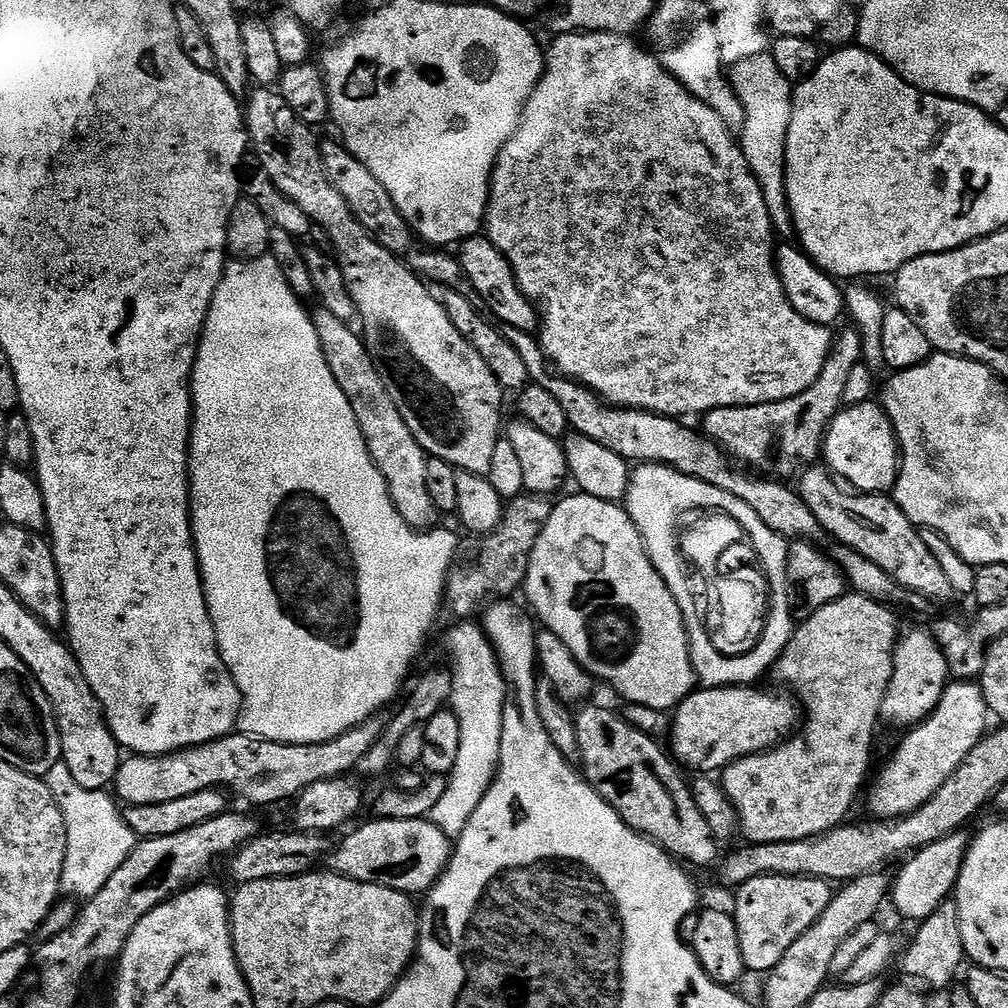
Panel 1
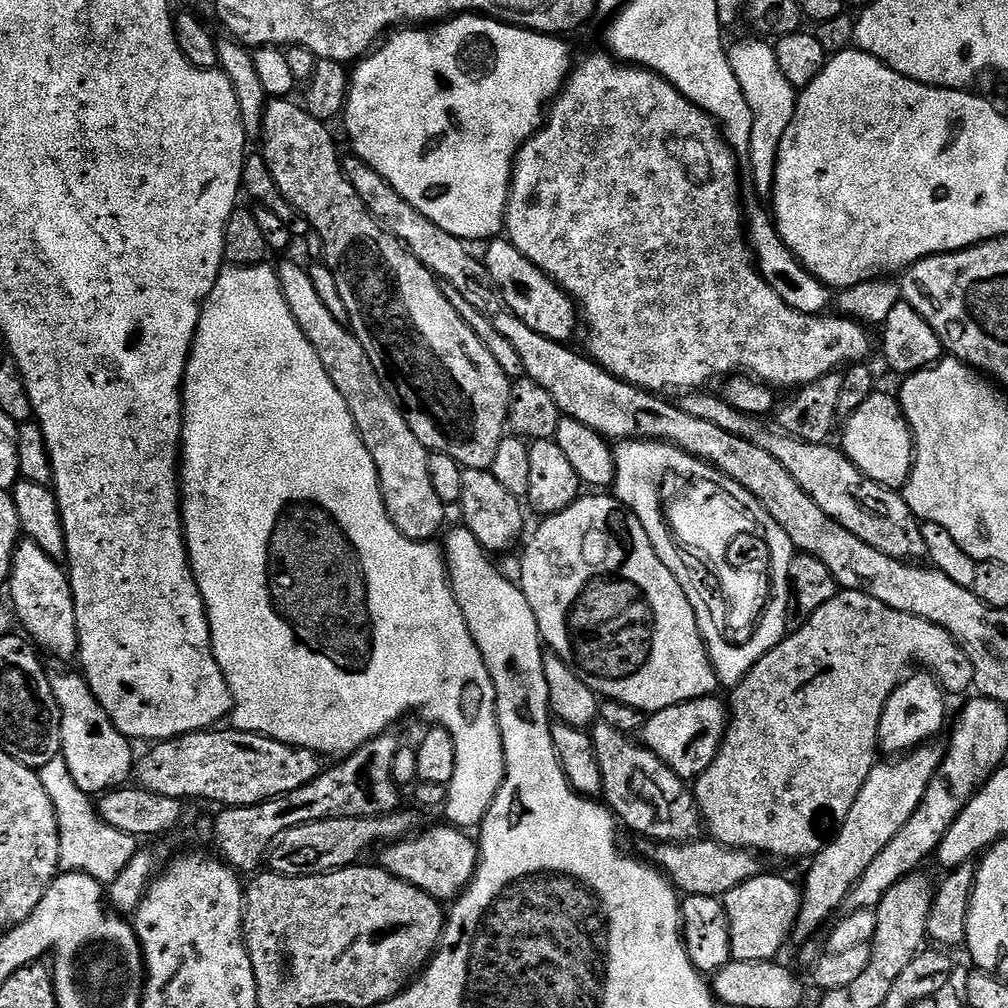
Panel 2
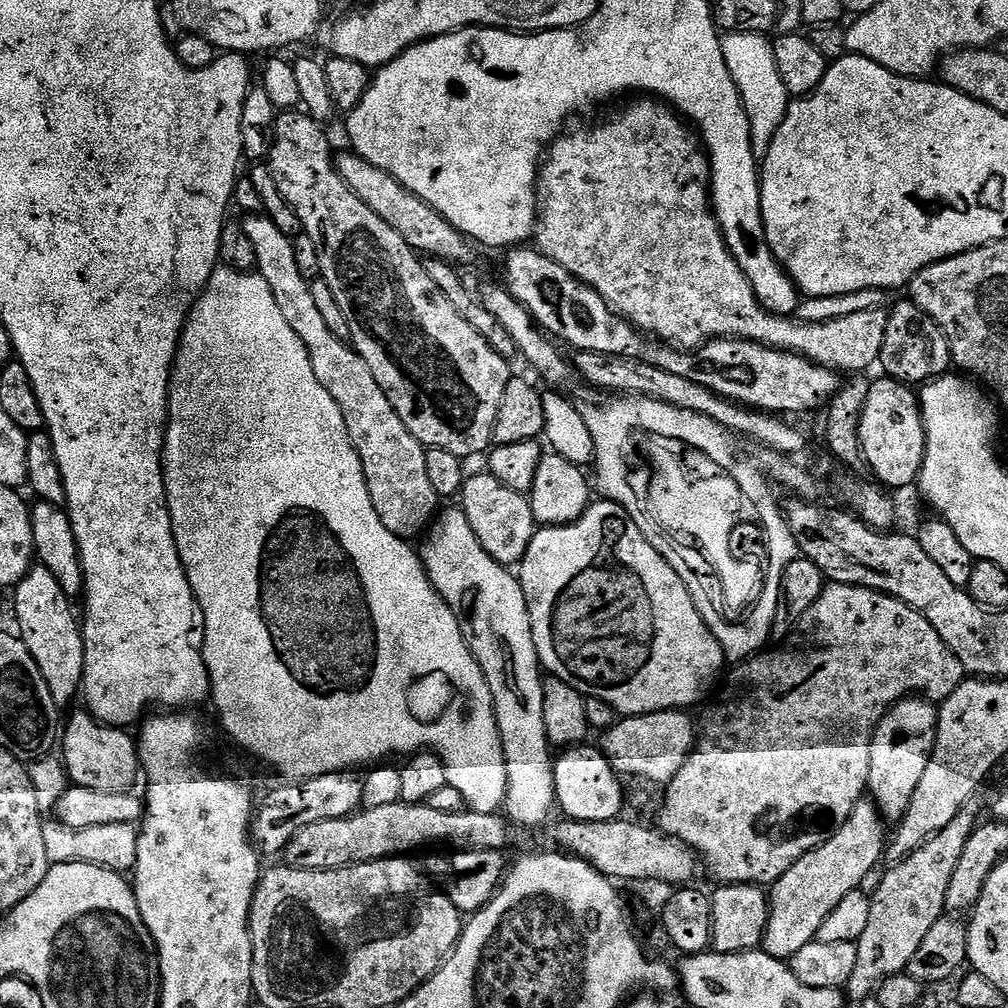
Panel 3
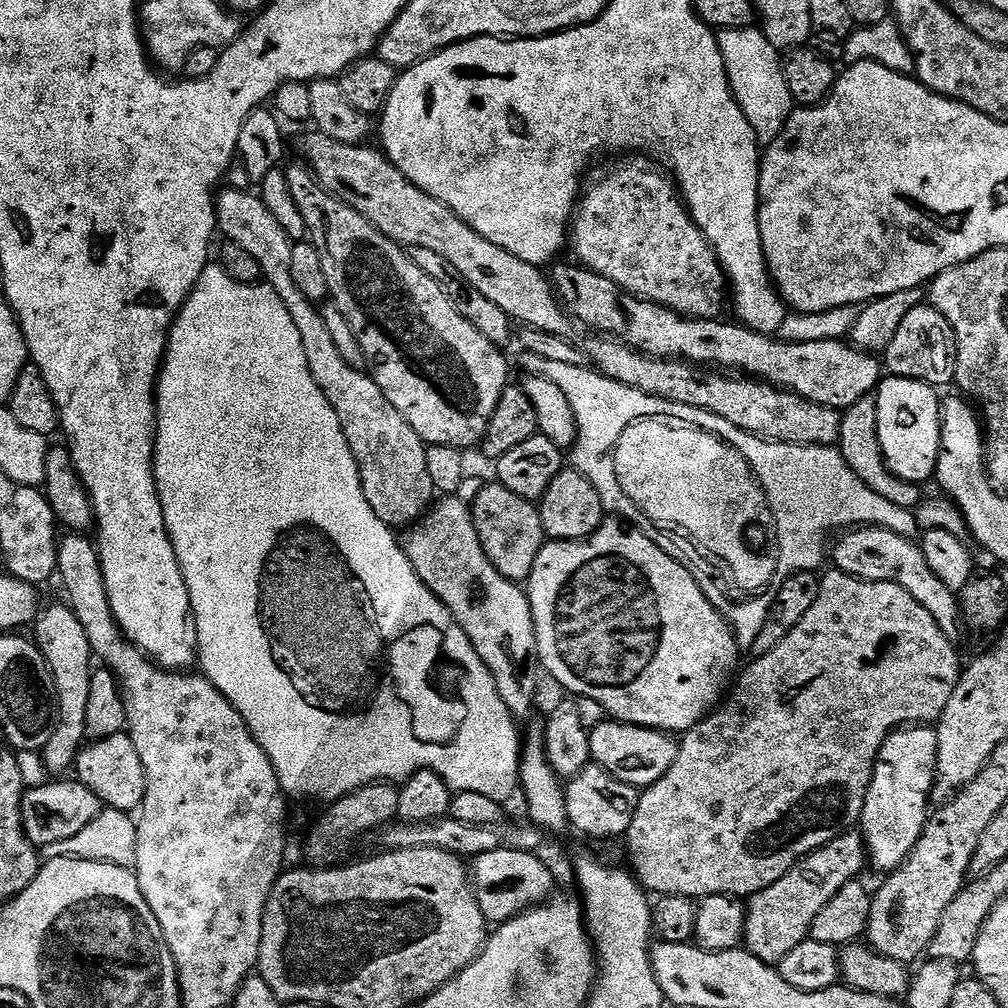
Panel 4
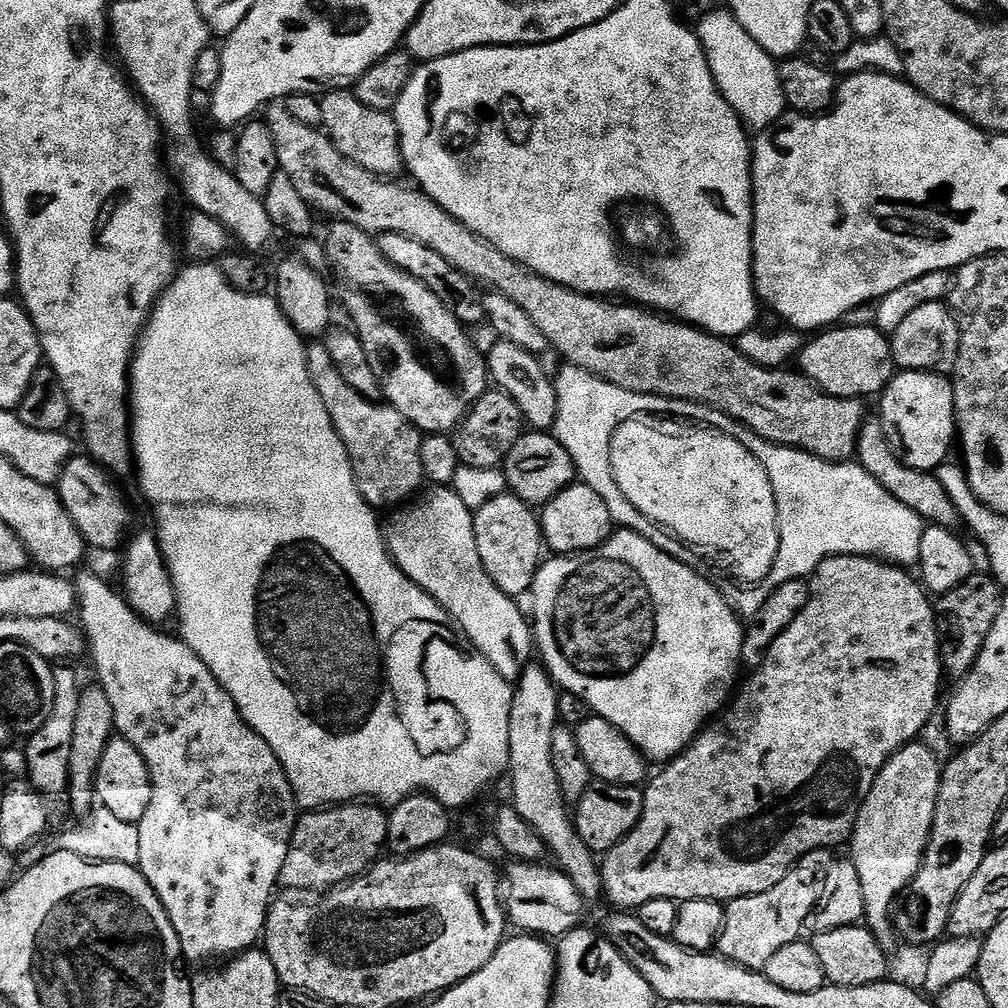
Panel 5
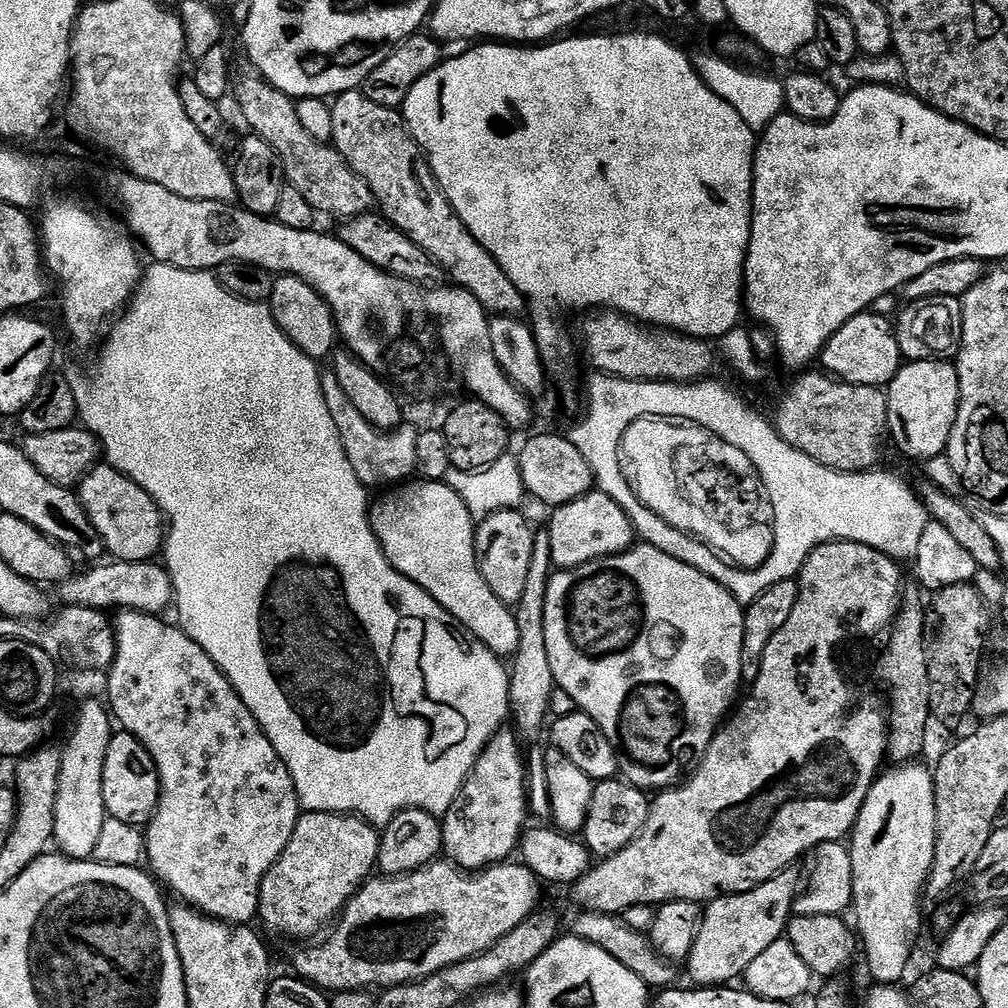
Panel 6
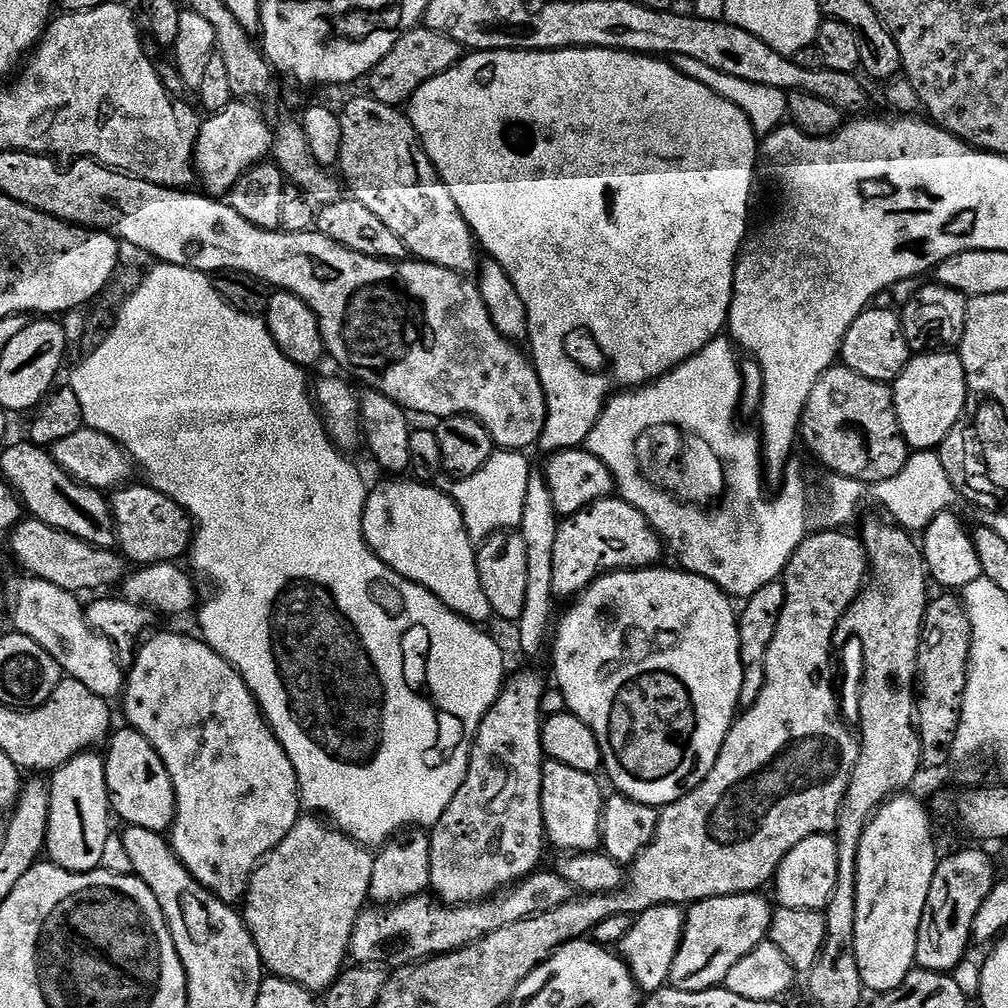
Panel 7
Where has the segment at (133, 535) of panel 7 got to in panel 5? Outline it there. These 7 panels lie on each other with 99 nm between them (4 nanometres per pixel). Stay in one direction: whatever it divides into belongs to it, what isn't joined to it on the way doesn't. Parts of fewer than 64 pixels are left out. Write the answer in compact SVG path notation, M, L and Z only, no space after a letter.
M84 454L73 455L64 465L60 475L60 501L89 549L97 548L100 552L112 552L116 547L119 549L129 535L128 527L132 524L132 512L128 509L127 498L116 489L115 483L117 484L117 481L105 469Z

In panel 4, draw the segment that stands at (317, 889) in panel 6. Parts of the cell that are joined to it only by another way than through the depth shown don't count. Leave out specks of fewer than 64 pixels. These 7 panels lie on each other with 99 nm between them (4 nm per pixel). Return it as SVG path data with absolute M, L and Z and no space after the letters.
M392 782L368 784L350 792L340 800L331 801L324 812L324 817L312 828L312 837L308 840L309 861L320 866L336 866L349 859L348 851L359 836L367 832L375 833L383 829L389 822L395 821L400 815L398 806L399 787Z

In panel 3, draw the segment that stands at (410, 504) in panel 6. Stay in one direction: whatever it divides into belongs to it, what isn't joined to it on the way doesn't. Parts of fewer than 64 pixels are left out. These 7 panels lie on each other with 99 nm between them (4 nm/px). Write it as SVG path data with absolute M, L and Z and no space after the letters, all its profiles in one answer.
M455 507L448 508L445 512L443 509L439 513L438 519L427 529L423 537L424 545L419 545L418 555L437 594L444 599L446 606L450 606L452 613L460 618L464 640L490 686L500 740L504 743L504 761L508 767L508 796L504 800L503 811L513 825L525 824L528 828L536 828L547 822L548 815L552 808L554 812L557 803L552 773L554 752L548 742L546 718L542 714L544 680L532 637L526 598L519 579L513 573L511 576L508 573L511 571L505 565L494 562L494 558L490 558L490 554L482 550L482 542L478 542L474 530L470 530L470 522L463 507Z

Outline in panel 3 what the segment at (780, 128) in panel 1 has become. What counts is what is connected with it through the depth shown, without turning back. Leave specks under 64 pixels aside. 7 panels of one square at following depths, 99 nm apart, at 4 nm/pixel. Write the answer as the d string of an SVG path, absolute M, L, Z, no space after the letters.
M727 33L721 39L721 44L730 78L734 78L734 86L738 86L738 94L744 103L746 118L750 118L752 149L757 158L763 158L770 150L770 142L774 142L774 134L778 134L778 126L782 126L786 118L790 103L786 82L782 82L782 74L778 74L774 61L772 43L761 33Z

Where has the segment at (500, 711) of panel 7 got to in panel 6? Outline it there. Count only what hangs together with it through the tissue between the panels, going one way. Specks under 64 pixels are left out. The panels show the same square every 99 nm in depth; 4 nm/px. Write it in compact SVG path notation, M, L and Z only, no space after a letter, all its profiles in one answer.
M515 731L495 732L476 760L458 798L454 798L450 810L442 818L443 855L461 870L483 870L494 864L511 861L514 853L519 849L520 838L526 831L526 825L529 823L527 820L530 820L528 770L525 753L520 753L520 744L522 745L521 737Z

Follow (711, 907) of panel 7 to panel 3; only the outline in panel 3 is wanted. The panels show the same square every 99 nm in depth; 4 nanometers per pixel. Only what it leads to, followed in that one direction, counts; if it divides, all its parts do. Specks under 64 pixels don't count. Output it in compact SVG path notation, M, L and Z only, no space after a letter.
M865 798L854 806L850 818L822 846L810 850L782 878L771 885L768 897L768 929L764 932L763 951L788 962L802 946L816 939L822 922L846 894L857 891L860 884L886 856L885 821L871 799Z

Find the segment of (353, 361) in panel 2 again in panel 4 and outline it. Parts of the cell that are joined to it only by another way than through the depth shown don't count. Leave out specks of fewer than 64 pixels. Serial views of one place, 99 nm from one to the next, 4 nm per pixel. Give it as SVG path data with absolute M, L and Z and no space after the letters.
M226 188L216 196L216 223L219 231L225 232L228 235L225 237L231 243L243 246L248 253L254 254L254 258L258 258L268 287L275 290L278 298L282 298L286 310L290 310L290 318L294 318L294 326L298 326L298 334L302 334L306 366L310 366L314 382L318 382L322 394L326 394L334 406L334 414L338 414L346 442L350 442L350 450L358 462L362 490L366 494L366 502L370 502L370 510L374 510L374 514L378 514L381 522L389 528L407 529L417 523L426 510L433 507L432 496L437 495L434 482L430 482L430 474L426 471L424 439L413 430L410 422L406 422L406 418L402 418L402 414L398 414L398 410L394 410L394 406L390 406L386 394L378 390L367 371L348 364L346 358L342 358L338 346L334 346L334 340L330 338L330 330L326 330L323 311L308 300L294 282L293 241L289 240L282 226L278 226L274 214L266 210L264 201L259 195L247 196L244 192Z

